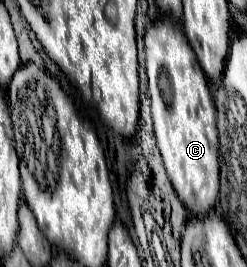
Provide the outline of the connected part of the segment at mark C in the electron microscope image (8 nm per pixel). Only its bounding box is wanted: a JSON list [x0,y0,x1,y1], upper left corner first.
[145,19,219,217]

